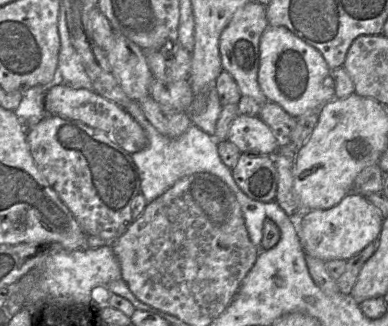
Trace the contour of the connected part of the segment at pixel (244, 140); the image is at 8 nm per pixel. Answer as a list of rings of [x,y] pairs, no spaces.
[[[239,113],[228,131],[227,140],[241,153],[272,155],[280,141],[270,127],[257,115]]]

